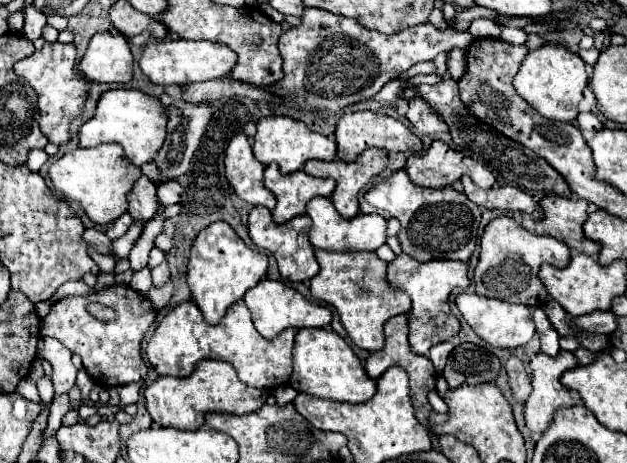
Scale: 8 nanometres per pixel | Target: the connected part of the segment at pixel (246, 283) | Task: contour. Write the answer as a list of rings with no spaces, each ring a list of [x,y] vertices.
[[[213,222],[199,232],[191,246],[187,262],[187,284],[193,294],[193,302],[203,312],[209,324],[217,324],[229,306],[239,302],[249,288],[259,284],[267,274],[267,256],[251,250],[227,222]]]

